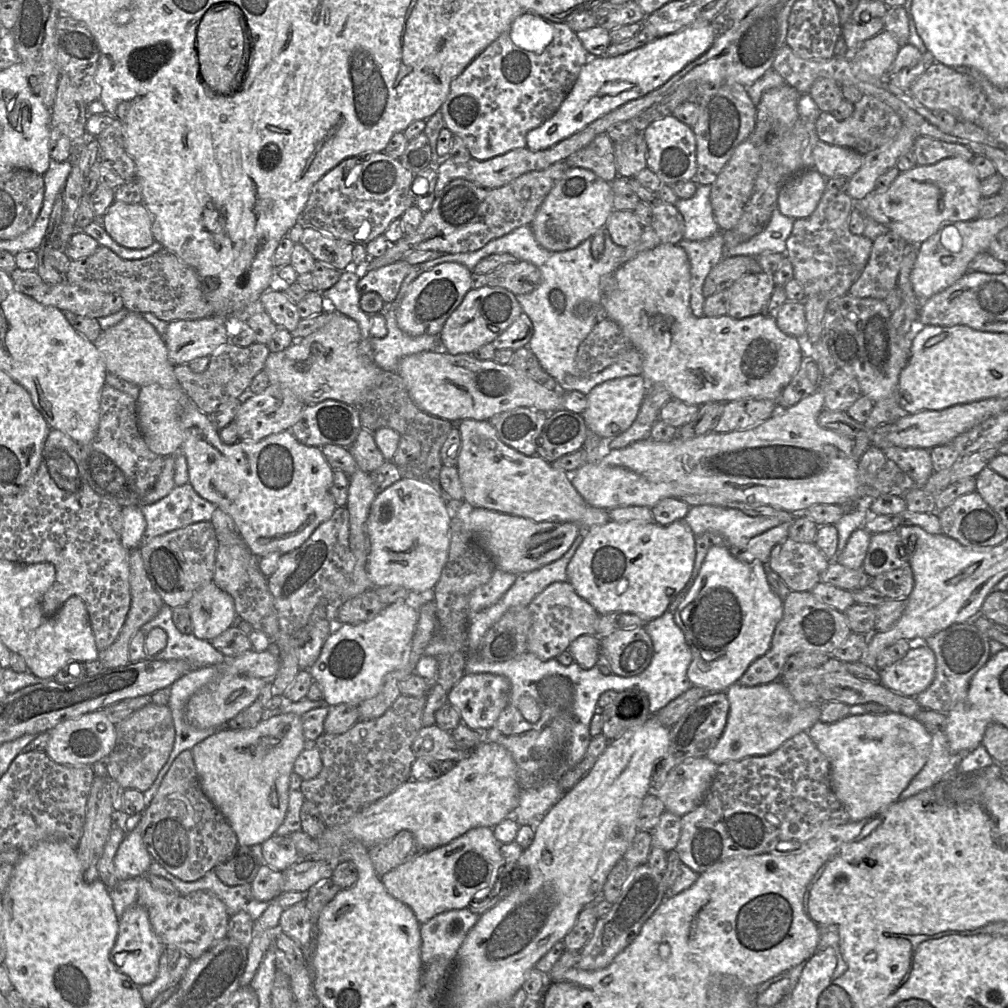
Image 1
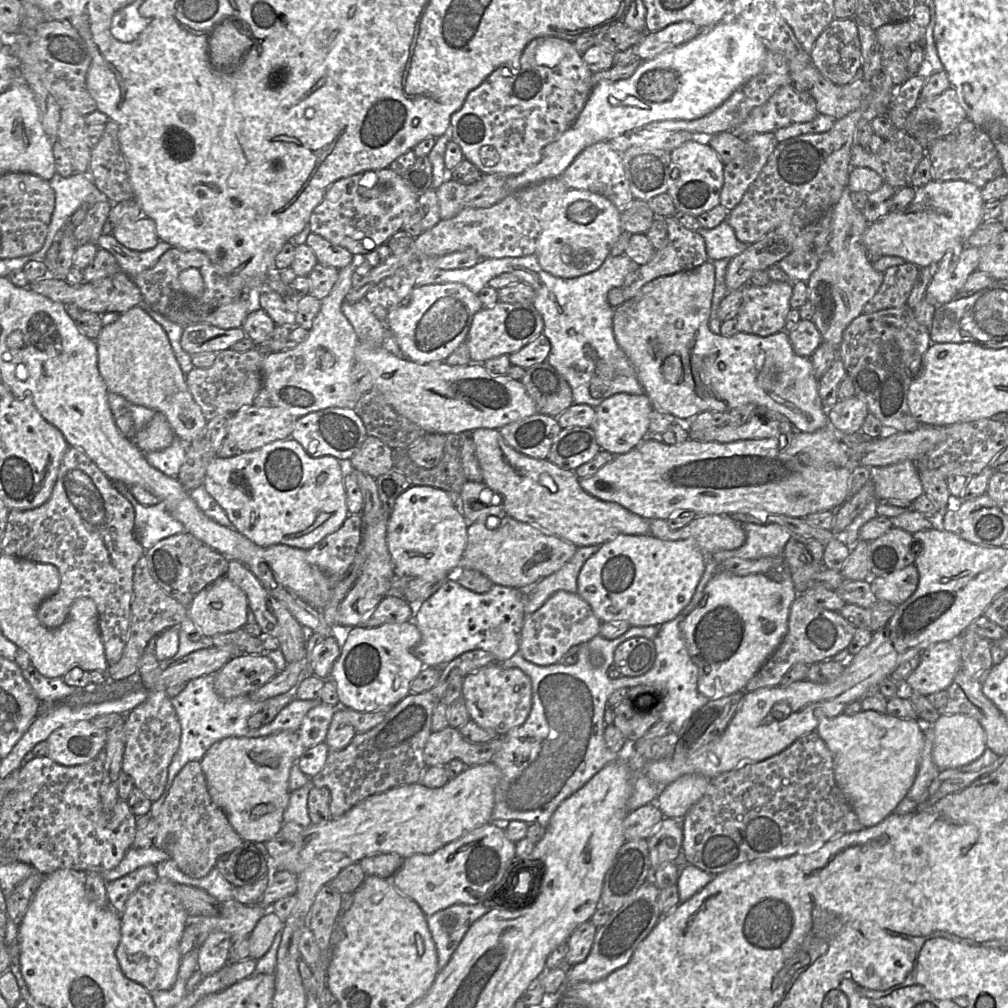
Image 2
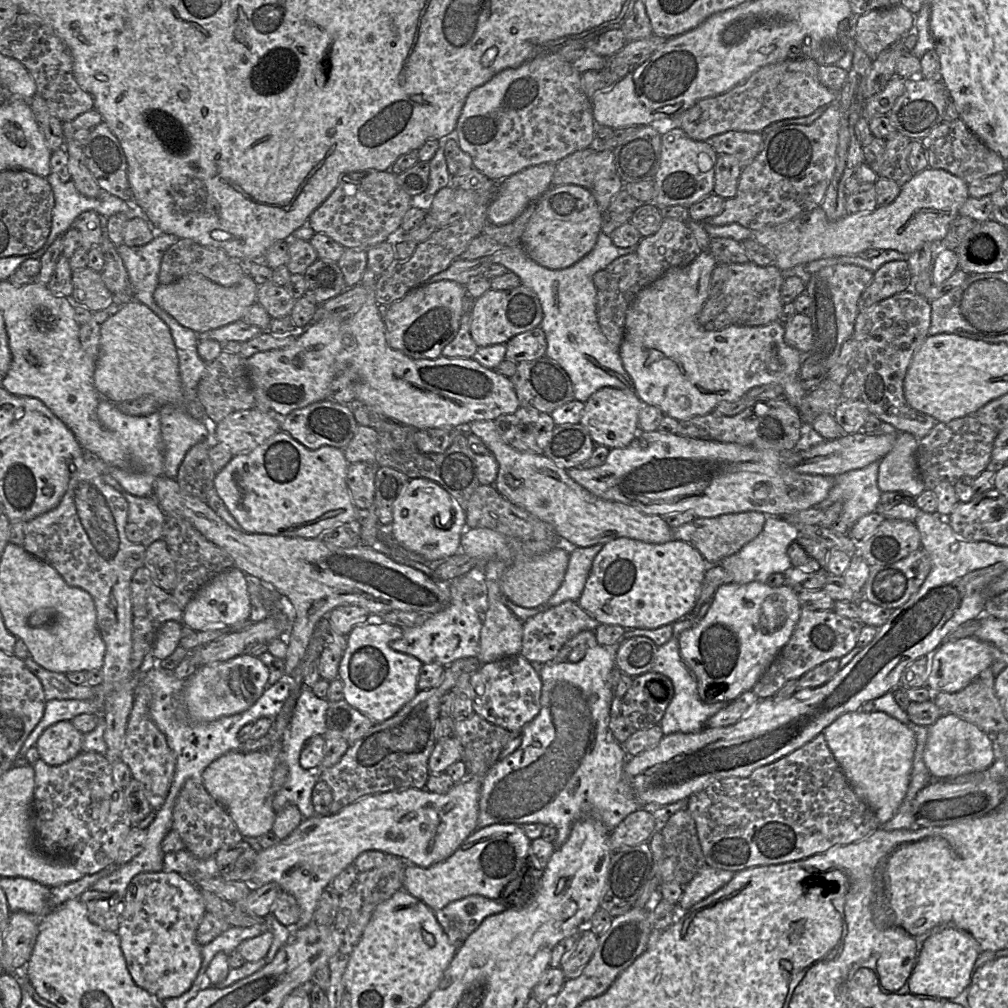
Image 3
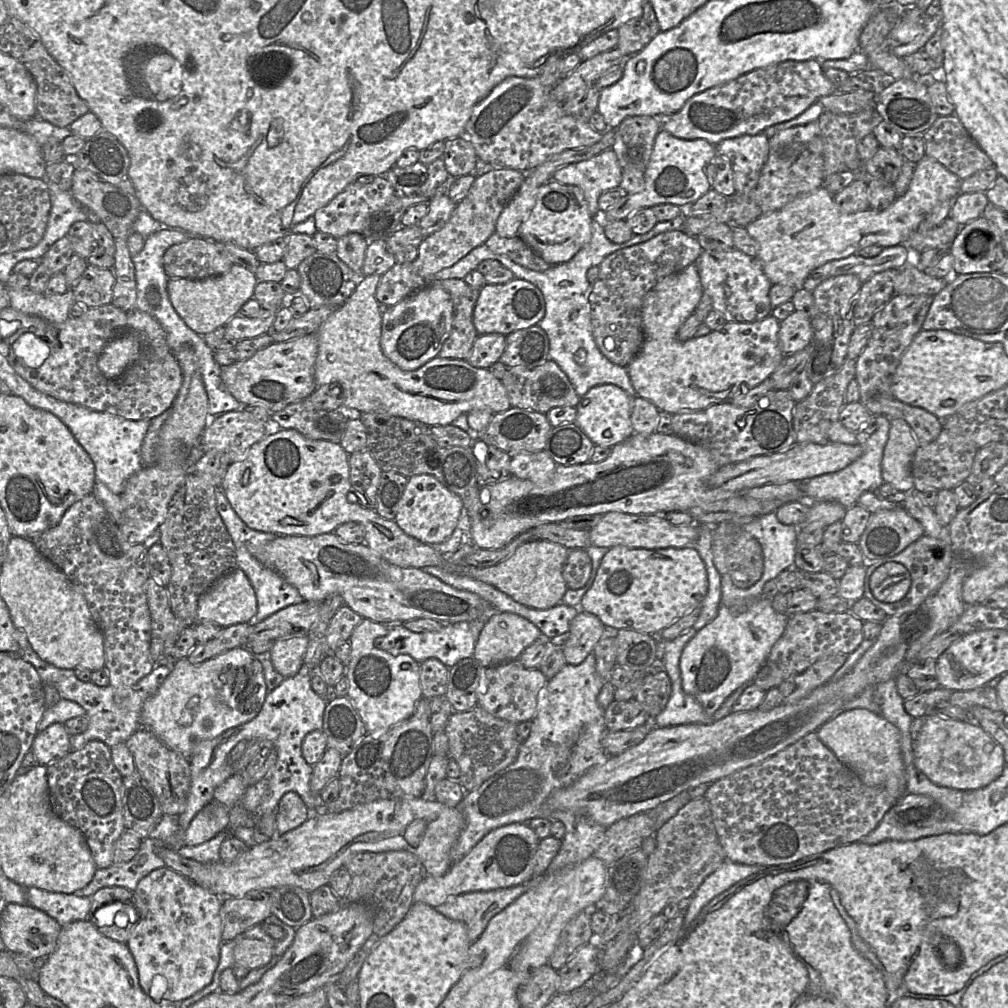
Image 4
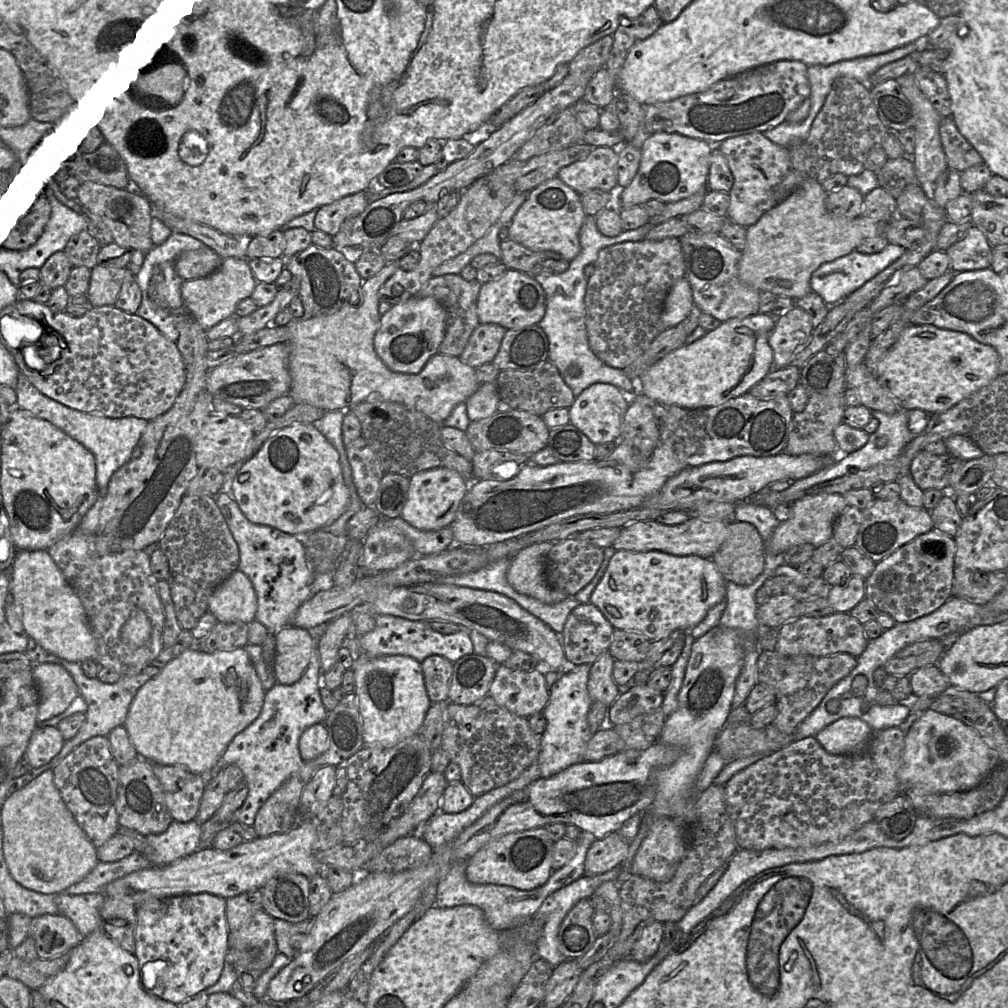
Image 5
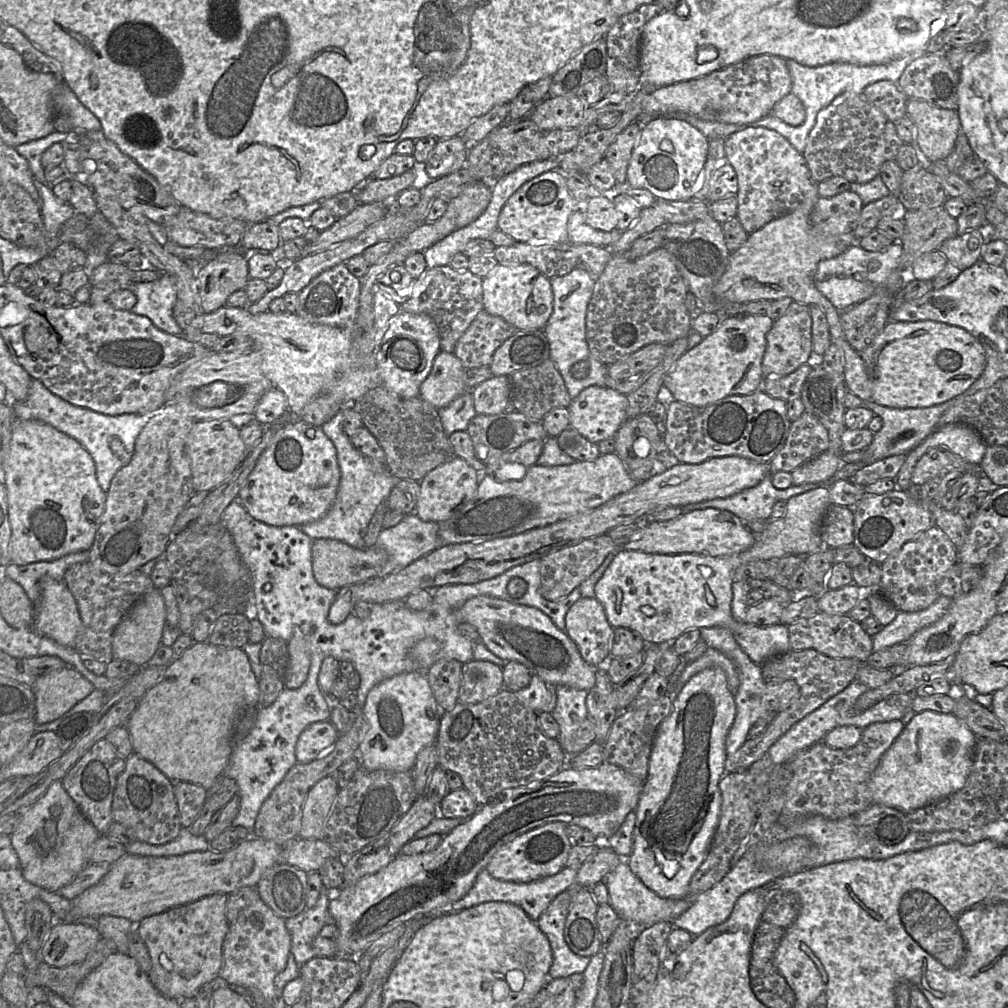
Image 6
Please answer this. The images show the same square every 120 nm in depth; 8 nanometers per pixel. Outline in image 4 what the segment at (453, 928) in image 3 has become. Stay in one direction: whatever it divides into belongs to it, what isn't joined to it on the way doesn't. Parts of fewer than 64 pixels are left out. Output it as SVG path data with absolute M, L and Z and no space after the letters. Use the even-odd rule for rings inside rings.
M541 875L514 887L450 896L435 909L448 919L463 922L467 928L469 941L474 943L496 914L538 885L543 878L544 875Z

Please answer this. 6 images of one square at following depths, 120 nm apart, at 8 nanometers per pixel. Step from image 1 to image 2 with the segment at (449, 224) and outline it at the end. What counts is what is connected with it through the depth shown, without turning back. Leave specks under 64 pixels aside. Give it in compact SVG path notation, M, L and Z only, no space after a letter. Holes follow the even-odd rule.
M487 175L483 176L483 180L473 185L460 184L451 179L445 181L437 190L440 205L441 219L451 219L456 217L459 213L467 209L486 209L491 208L495 204L501 202L509 194L515 191L510 191L505 184L504 179L495 179Z

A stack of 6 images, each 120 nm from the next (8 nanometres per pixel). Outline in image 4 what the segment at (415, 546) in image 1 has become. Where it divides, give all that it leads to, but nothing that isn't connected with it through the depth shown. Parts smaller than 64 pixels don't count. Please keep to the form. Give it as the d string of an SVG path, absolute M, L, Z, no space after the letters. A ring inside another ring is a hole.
M419 474L408 479L394 521L405 534L428 545L437 545L450 538L462 526L463 502L432 475Z

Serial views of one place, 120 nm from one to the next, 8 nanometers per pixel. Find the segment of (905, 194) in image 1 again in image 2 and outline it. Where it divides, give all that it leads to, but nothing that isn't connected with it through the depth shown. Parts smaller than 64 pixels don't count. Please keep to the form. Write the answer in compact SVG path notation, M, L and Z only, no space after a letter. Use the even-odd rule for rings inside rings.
M931 180L926 185L915 189L913 200L905 208L890 211L885 216L870 223L863 236L863 245L866 251L880 255L898 256L919 268L931 266L936 272L937 264L947 251L953 251L955 255L960 255L966 248L967 240L982 223L984 203L981 189L971 182Z

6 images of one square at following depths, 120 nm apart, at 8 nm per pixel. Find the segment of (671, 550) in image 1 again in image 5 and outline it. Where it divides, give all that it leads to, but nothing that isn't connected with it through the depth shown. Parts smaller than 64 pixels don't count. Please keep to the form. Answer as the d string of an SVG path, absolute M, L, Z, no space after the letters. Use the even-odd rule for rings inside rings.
M616 550L589 602L600 609L615 629L637 631L650 641L655 641L674 630L690 630L725 597L726 580L710 558L698 555L679 556L662 551Z

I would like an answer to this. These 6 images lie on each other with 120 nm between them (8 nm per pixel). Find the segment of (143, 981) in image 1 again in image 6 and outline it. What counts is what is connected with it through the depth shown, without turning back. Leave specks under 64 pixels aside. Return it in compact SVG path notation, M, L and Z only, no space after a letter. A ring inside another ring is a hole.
M216 893L191 903L148 916L136 925L137 932L149 950L152 967L148 977L156 989L166 997L176 1000L194 998L198 989L219 976L222 967L223 942L229 930L226 918L228 895Z

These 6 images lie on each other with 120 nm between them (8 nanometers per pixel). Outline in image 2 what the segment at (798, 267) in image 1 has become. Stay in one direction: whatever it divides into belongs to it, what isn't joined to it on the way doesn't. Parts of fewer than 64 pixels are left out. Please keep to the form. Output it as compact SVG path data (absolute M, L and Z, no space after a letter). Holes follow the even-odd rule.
M847 187L843 189L836 204L818 222L820 231L814 238L813 248L818 257L818 266L806 282L808 300L813 306L811 321L820 332L822 340L838 348L843 332L877 293L884 274L875 270L866 257L863 236L869 223L853 205Z

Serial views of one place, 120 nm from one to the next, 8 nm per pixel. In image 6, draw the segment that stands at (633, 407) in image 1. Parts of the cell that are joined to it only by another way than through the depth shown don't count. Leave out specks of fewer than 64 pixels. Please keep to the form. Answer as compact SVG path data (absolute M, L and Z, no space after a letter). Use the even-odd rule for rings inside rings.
M589 386L568 406L570 427L592 443L615 438L627 419L627 396L606 386Z

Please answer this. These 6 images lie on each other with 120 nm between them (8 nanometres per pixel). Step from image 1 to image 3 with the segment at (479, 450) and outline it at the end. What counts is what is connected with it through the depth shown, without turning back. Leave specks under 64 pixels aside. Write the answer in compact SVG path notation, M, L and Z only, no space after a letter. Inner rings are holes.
M492 420L470 423L473 435L479 437L493 453L498 463L494 482L496 490L507 500L549 524L560 544L568 547L589 547L606 544L618 538L630 538L661 544L673 540L671 527L663 516L648 515L617 501L603 500L570 478L544 454L520 451L505 443Z

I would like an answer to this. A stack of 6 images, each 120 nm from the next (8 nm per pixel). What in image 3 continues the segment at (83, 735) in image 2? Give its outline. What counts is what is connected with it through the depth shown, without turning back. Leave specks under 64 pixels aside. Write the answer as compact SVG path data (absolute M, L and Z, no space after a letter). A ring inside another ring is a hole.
M60 721L43 731L35 747L45 763L59 766L82 752L83 735L71 721Z

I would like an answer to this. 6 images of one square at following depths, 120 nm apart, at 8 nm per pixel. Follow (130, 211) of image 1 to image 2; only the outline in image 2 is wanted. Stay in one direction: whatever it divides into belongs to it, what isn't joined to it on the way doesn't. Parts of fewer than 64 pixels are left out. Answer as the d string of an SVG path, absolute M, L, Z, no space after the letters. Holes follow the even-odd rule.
M146 216L114 226L112 235L120 244L134 251L150 250L160 241L154 221Z

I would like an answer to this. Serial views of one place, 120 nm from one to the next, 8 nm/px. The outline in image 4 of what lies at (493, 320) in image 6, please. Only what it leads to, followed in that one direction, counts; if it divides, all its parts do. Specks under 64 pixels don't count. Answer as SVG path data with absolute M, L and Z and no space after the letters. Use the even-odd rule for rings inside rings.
M499 333L478 335L467 362L477 368L488 369L498 362L506 347L506 336Z

